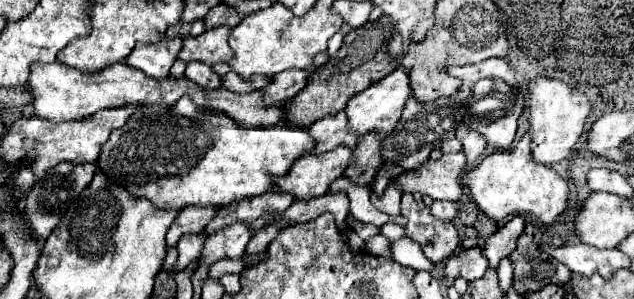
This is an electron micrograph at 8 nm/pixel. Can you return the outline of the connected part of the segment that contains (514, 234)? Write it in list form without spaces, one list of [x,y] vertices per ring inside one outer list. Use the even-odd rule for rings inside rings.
[[[516,215],[502,229],[498,229],[484,241],[482,253],[488,257],[492,269],[496,269],[498,263],[514,251],[516,239],[522,235],[522,231],[524,231],[524,219]]]

